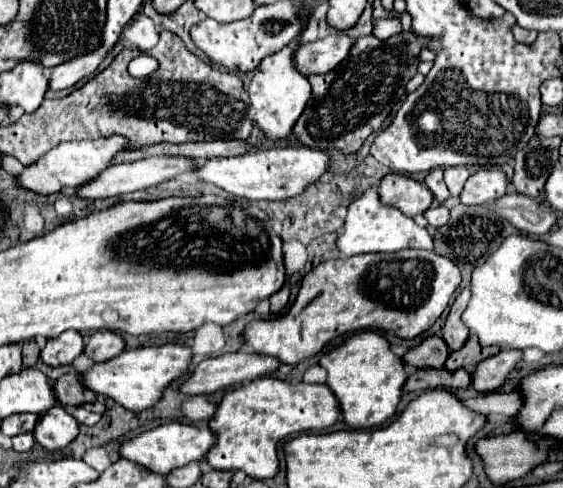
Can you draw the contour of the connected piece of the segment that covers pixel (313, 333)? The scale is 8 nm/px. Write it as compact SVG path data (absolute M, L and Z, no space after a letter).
M400 250L394 254L360 254L352 258L326 260L304 276L298 298L286 314L266 322L250 322L244 330L244 340L252 352L276 356L282 364L296 364L306 356L318 354L332 340L354 332L382 328L386 332L394 332L398 338L416 338L430 330L440 318L460 282L462 276L458 266L452 260L428 250Z

